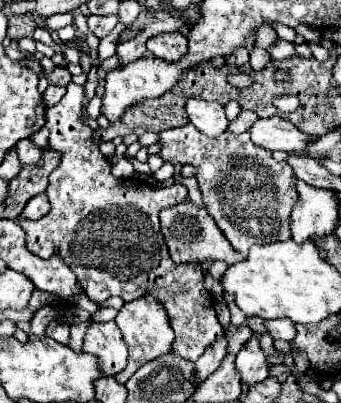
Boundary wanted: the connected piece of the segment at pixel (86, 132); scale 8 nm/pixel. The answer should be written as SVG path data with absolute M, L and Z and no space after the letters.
M68 84L62 100L46 110L50 146L62 150L62 162L58 170L50 174L50 214L36 222L26 218L16 220L26 232L26 248L40 258L50 258L58 250L90 300L120 296L128 302L152 294L166 308L176 332L172 344L174 354L196 362L210 342L224 336L224 328L216 318L214 300L204 288L202 266L174 264L158 222L160 210L188 198L188 190L184 184L154 188L130 178L122 180L112 176L110 162L98 146L90 142L92 130L80 120L84 112L82 102L84 88Z

